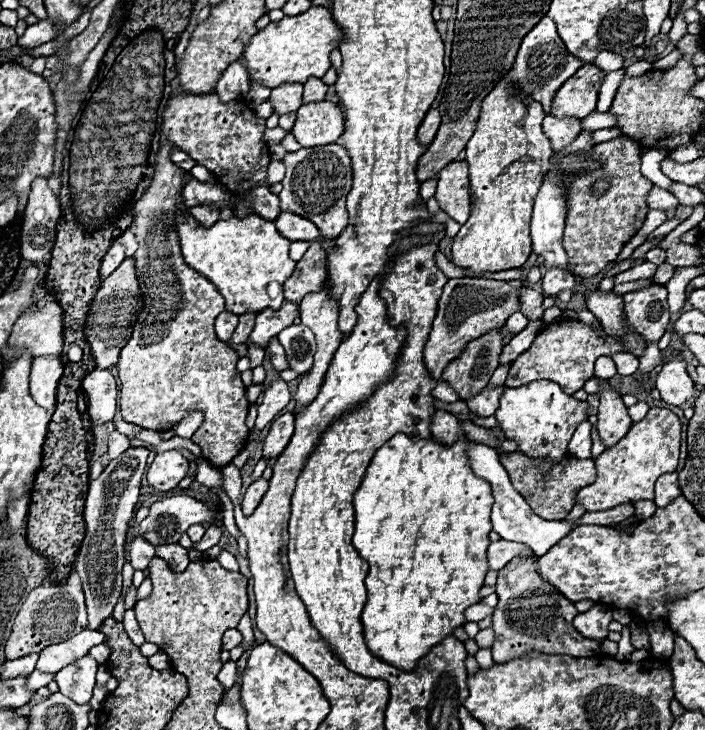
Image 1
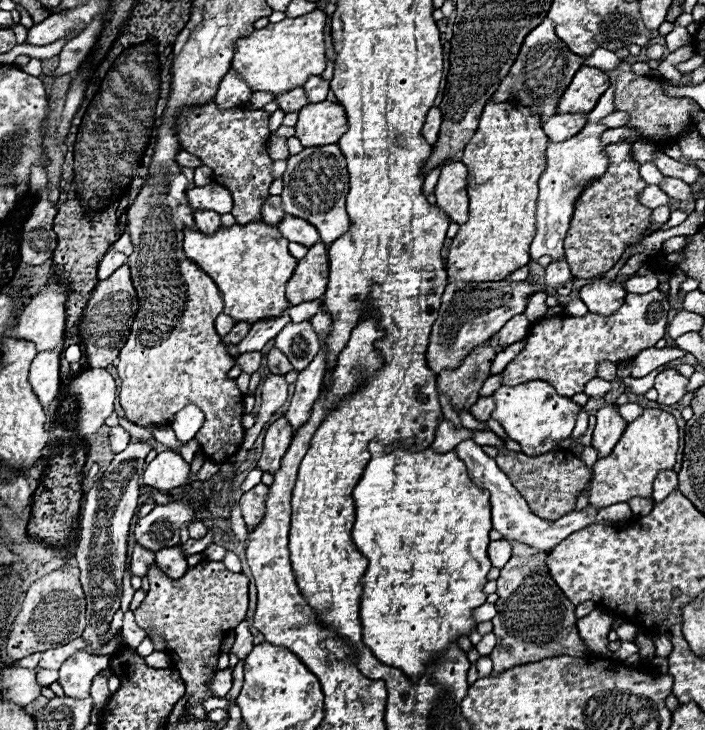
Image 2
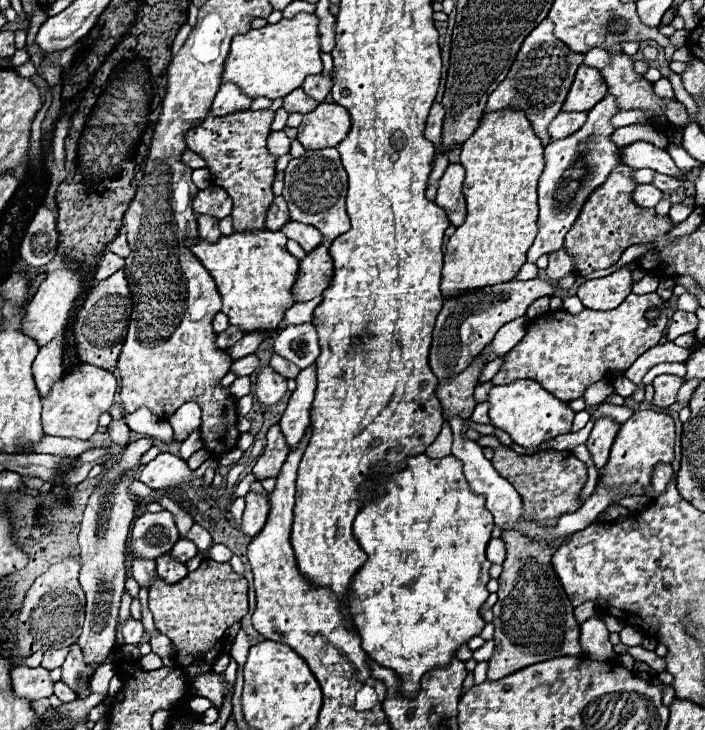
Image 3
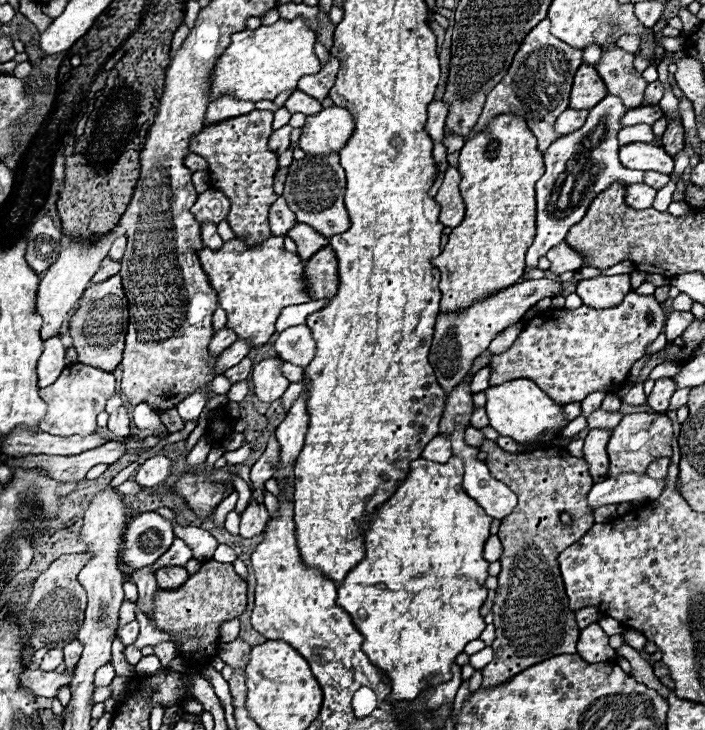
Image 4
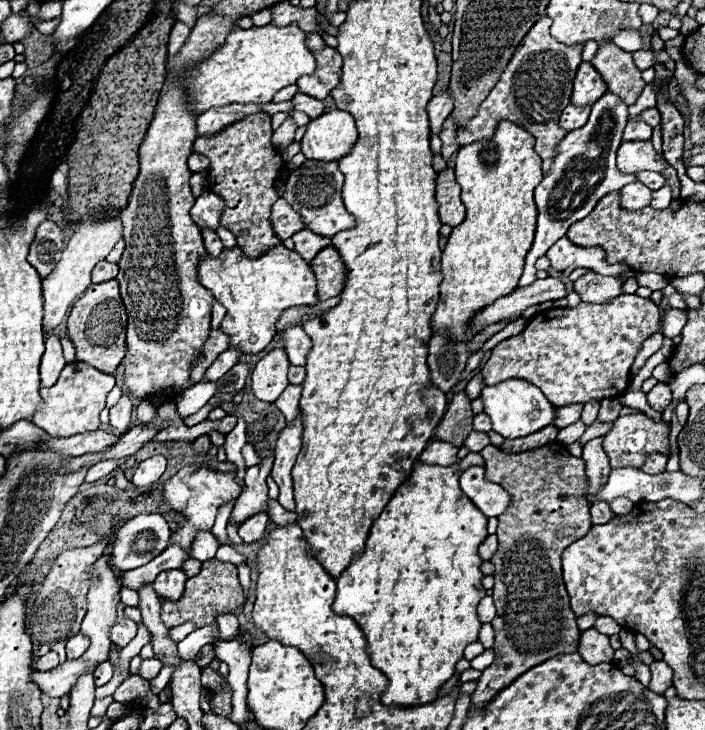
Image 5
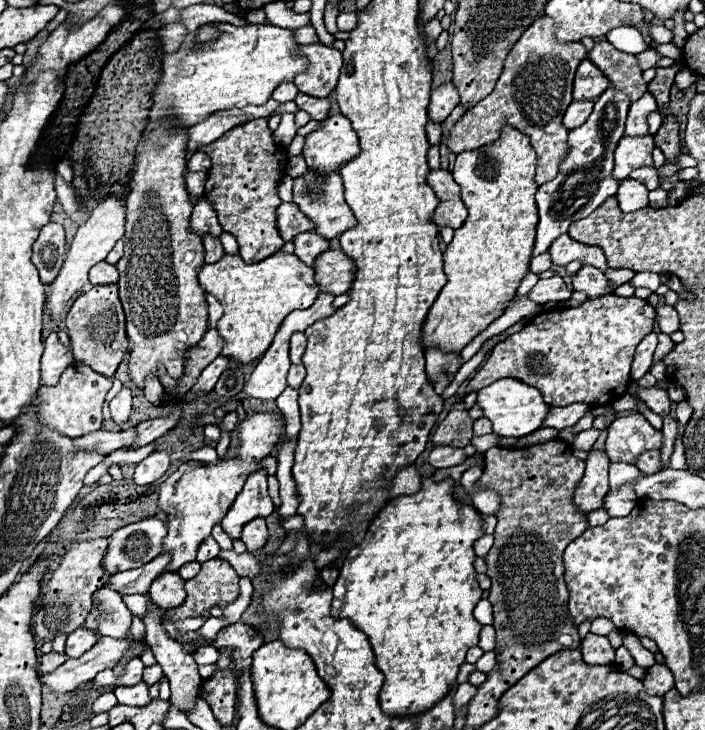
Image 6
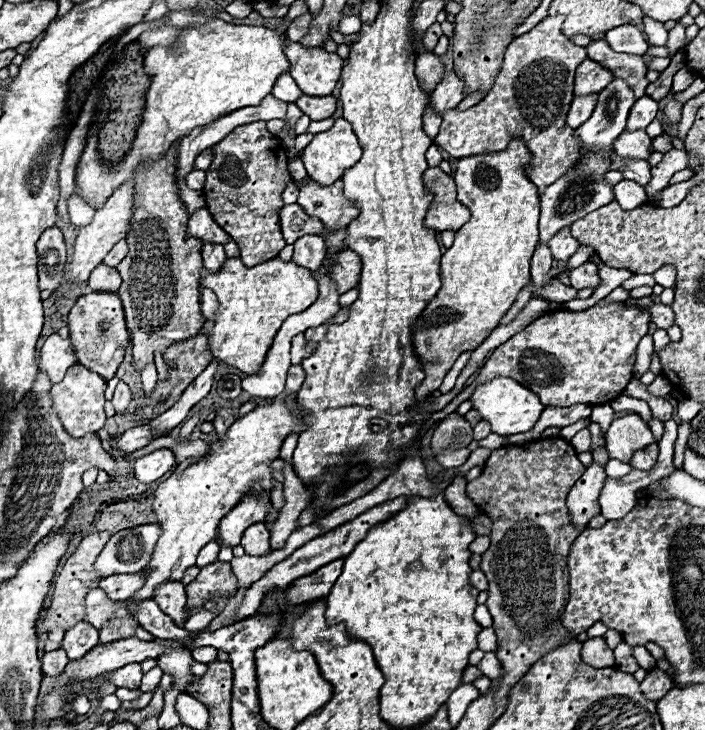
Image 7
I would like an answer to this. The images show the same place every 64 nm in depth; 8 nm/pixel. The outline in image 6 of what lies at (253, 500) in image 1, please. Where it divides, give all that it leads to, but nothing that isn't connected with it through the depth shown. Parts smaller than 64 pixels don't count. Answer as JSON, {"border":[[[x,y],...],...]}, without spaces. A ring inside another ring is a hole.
{"border":[[[254,518],[254,520],[250,520],[250,522],[242,528],[240,538],[242,538],[244,544],[248,546],[248,552],[260,550],[260,548],[266,544],[266,538],[268,538],[266,520],[264,520],[264,518]]]}

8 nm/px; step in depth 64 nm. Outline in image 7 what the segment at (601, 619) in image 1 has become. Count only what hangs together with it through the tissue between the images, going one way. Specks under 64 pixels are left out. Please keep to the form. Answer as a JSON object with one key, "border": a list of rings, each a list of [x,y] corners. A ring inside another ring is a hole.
{"border":[[[590,638],[584,642],[582,648],[582,660],[592,668],[606,668],[614,666],[614,654],[606,646],[604,638]]]}

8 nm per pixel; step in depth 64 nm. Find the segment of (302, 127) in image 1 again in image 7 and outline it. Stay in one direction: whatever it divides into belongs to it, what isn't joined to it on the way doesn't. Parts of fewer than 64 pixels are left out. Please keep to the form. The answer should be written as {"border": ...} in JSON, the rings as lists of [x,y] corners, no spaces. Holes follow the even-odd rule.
{"border":[[[338,118],[326,132],[314,134],[302,152],[308,176],[320,184],[332,184],[342,178],[344,170],[360,160],[362,148],[348,120]]]}

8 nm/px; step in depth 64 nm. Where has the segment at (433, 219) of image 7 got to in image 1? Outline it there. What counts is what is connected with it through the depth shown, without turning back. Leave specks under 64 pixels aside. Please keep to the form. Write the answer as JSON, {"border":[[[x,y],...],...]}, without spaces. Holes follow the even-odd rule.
{"border":[[[466,160],[448,164],[438,174],[438,188],[434,196],[440,208],[458,224],[464,224],[470,214],[470,184]]]}

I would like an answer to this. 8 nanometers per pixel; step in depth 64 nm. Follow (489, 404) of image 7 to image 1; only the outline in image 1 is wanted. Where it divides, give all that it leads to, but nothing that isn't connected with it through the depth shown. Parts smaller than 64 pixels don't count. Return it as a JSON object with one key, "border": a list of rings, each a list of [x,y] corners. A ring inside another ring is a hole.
{"border":[[[534,380],[520,388],[506,388],[494,416],[506,440],[518,444],[518,452],[534,460],[558,464],[568,454],[568,442],[578,424],[588,420],[588,402],[564,394],[556,382]]]}

